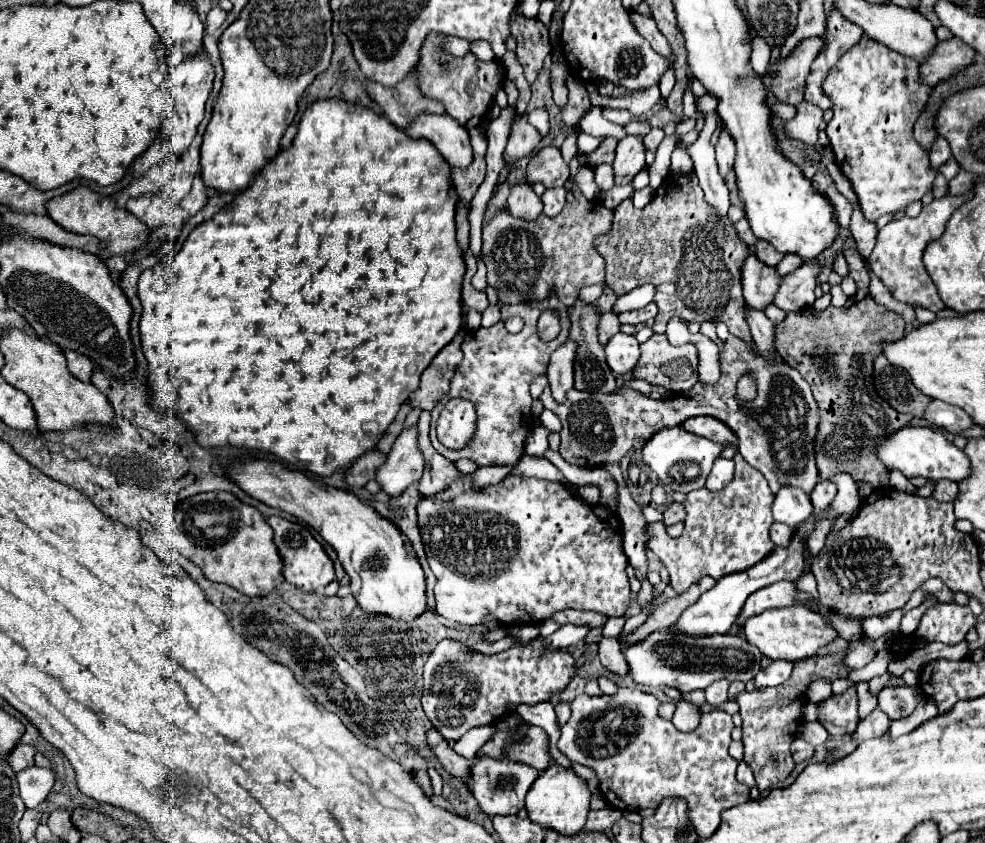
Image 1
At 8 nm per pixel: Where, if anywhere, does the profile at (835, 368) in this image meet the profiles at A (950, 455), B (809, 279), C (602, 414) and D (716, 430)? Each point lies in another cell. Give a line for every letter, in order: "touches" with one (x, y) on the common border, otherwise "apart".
A: touches (885, 436)
B: touches (799, 309)
C: touches (817, 407)
D: apart

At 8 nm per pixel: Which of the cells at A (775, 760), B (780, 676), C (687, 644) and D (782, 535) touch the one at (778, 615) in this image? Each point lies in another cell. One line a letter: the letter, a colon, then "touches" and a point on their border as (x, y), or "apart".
A: touches (806, 658)
B: touches (783, 659)
C: touches (752, 645)
D: apart

